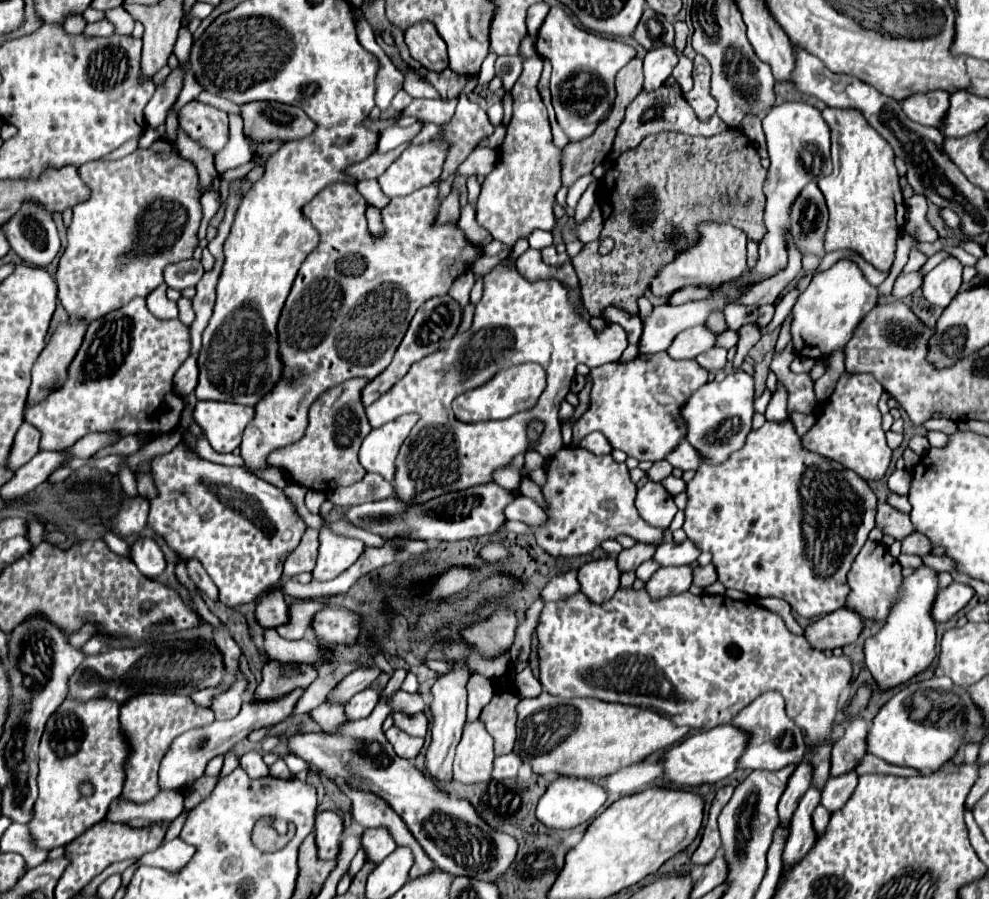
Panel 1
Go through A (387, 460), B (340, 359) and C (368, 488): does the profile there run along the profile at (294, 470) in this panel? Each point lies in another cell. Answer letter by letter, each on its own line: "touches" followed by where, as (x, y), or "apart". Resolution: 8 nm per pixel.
A: touches (358, 453)
B: touches (308, 414)
C: touches (347, 485)

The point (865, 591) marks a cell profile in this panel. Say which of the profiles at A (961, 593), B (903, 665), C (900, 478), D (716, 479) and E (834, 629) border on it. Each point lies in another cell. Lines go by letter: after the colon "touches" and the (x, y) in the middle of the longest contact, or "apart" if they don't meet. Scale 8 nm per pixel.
A: apart
B: touches (897, 598)
C: apart
D: touches (849, 570)
E: touches (855, 611)

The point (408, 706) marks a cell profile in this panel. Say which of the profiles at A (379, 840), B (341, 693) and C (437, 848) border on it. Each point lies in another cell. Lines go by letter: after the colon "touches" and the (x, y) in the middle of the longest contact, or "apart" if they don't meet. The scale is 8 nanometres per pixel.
A: apart
B: apart
C: touches (390, 699)

